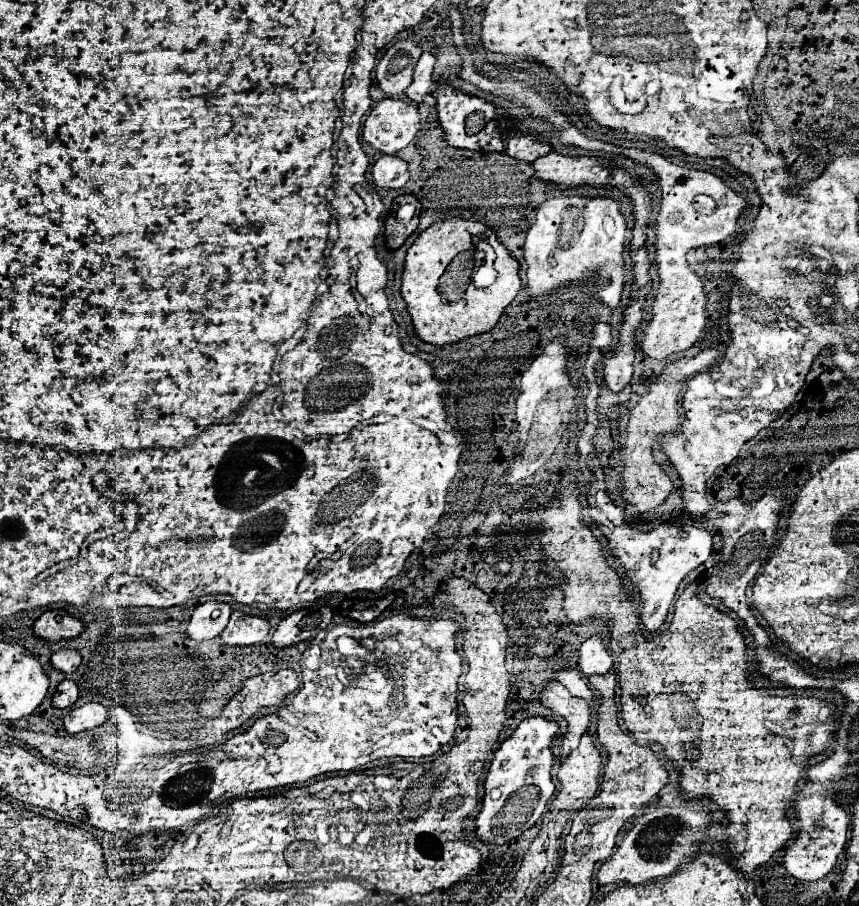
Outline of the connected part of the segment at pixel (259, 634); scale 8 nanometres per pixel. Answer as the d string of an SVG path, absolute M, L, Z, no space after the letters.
M234 610L220 638L224 646L250 646L250 644L260 644L262 640L266 640L270 630L272 630L270 618L250 616L250 614L240 616L240 612Z

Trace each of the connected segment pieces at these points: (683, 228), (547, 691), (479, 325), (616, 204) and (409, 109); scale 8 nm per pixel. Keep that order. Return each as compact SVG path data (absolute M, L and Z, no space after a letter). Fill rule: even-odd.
M536 98L534 104L530 100L524 100L522 104L528 104L532 108L532 116L540 116L540 118L552 122L560 130L562 142L566 146L580 146L584 150L604 150L604 152L612 152L612 154L626 154L628 158L634 158L638 164L648 164L652 168L652 172L658 176L658 182L662 186L662 202L658 206L658 218L654 224L654 234L656 234L654 246L656 246L656 264L658 264L660 284L658 284L658 290L656 290L654 302L652 302L652 320L640 336L640 346L646 356L658 358L658 360L694 346L706 328L708 316L706 316L704 280L698 278L698 274L688 268L686 252L690 250L690 246L716 244L716 242L724 242L726 238L734 236L736 228L738 228L738 218L746 210L746 200L740 194L736 194L732 188L728 188L726 182L712 172L676 166L670 160L666 160L664 156L654 154L648 148L622 148L616 144L588 138L586 134L582 134L582 130L578 126L568 122L568 116L564 112L558 112L558 108L552 106L552 102L548 98L544 98L544 100ZM696 194L708 194L708 196L696 196ZM692 200L694 200L694 208L700 214L692 208Z
M548 682L542 690L540 700L544 706L552 708L558 716L566 718L568 732L562 738L562 758L566 758L580 744L580 736L586 732L590 722L590 708L582 698L572 696L560 682Z
M448 216L446 220L430 224L408 248L406 262L404 262L404 274L402 274L402 296L408 302L408 312L414 320L416 334L424 342L432 342L436 346L452 344L462 338L482 334L490 330L504 308L516 298L516 294L522 288L520 280L520 264L518 260L510 254L510 250L496 240L496 236L486 236L490 240L490 246L496 252L496 270L498 278L490 286L490 290L466 290L464 300L458 302L444 302L440 292L438 292L438 278L444 274L444 268L452 262L452 258L466 250L472 248L476 242L484 240L484 232L488 228L478 222L478 220L464 220L460 216Z
M564 192L544 200L538 206L536 220L528 230L524 244L528 294L546 294L576 282L596 286L596 290L592 290L594 296L610 308L618 308L628 282L628 266L624 262L626 232L628 224L622 214L622 204L616 198L588 198ZM592 270L598 270L598 280L590 276Z
M384 98L364 122L362 138L382 154L406 148L420 130L420 112L406 100Z

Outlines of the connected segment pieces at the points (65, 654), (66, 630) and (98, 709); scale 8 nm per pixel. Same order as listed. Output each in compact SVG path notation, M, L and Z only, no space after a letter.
M58 650L52 654L50 662L54 668L62 670L64 674L72 674L80 666L82 656L78 654L78 650Z
M48 610L34 622L34 634L52 642L62 638L74 638L82 630L82 620L68 614L66 610Z
M88 702L80 708L72 708L64 716L64 728L68 730L68 734L78 734L78 732L92 730L92 728L104 724L108 718L110 718L110 712L106 706L102 706L98 702Z

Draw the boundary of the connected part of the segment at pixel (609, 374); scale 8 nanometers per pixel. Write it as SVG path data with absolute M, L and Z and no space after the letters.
M622 340L622 348L616 352L616 356L606 360L604 382L612 392L622 390L630 382L636 350L638 350L638 340Z

